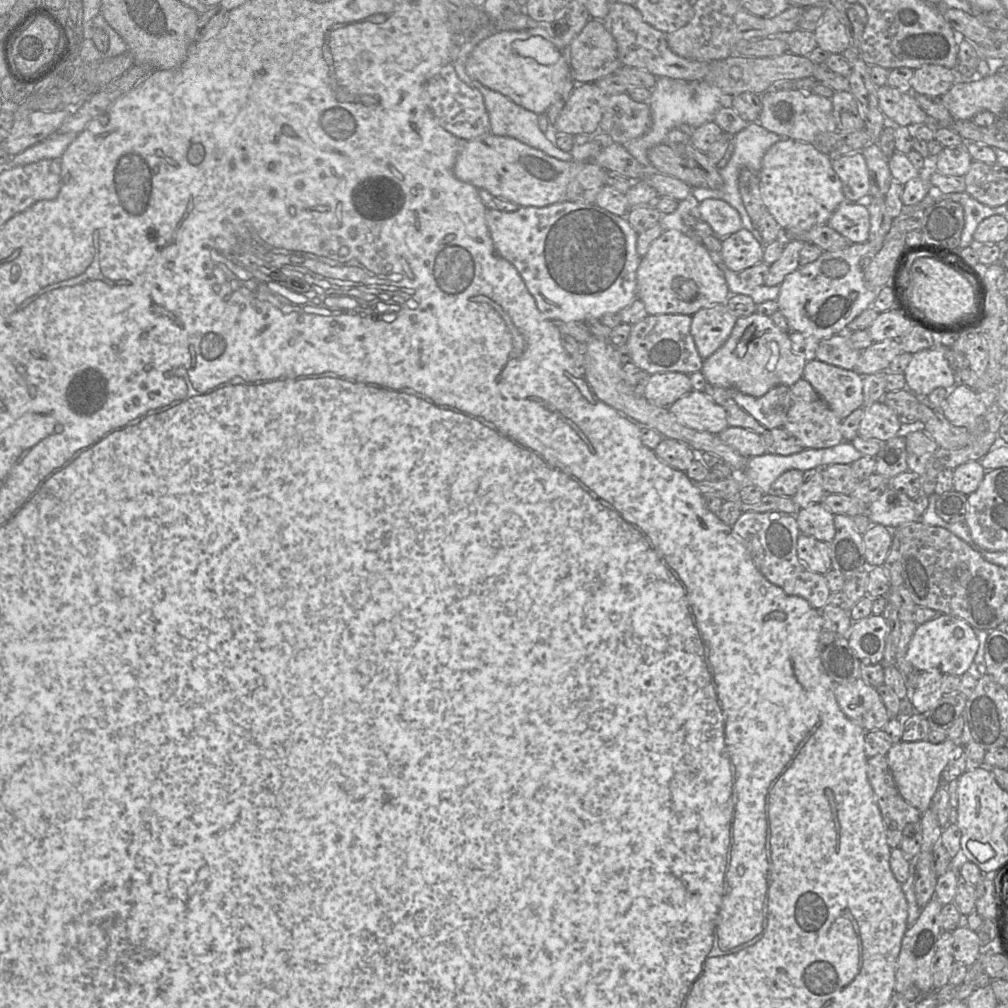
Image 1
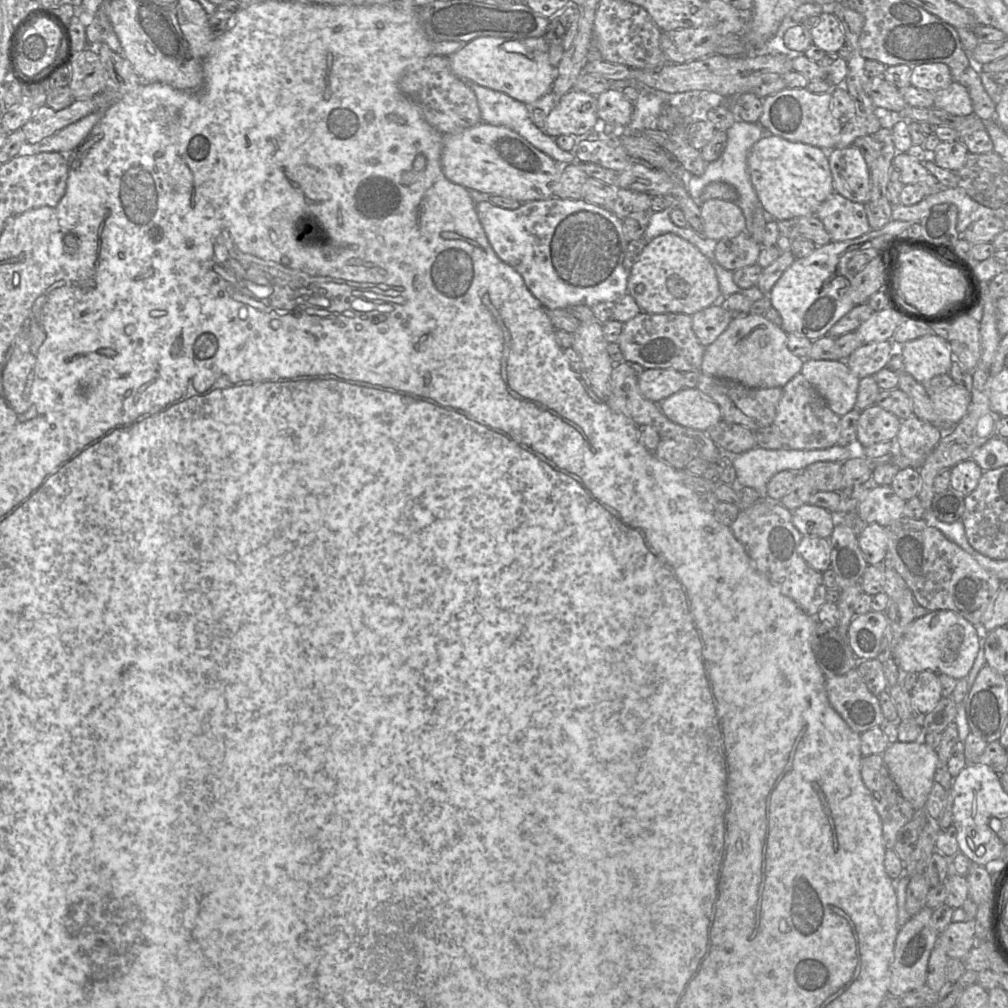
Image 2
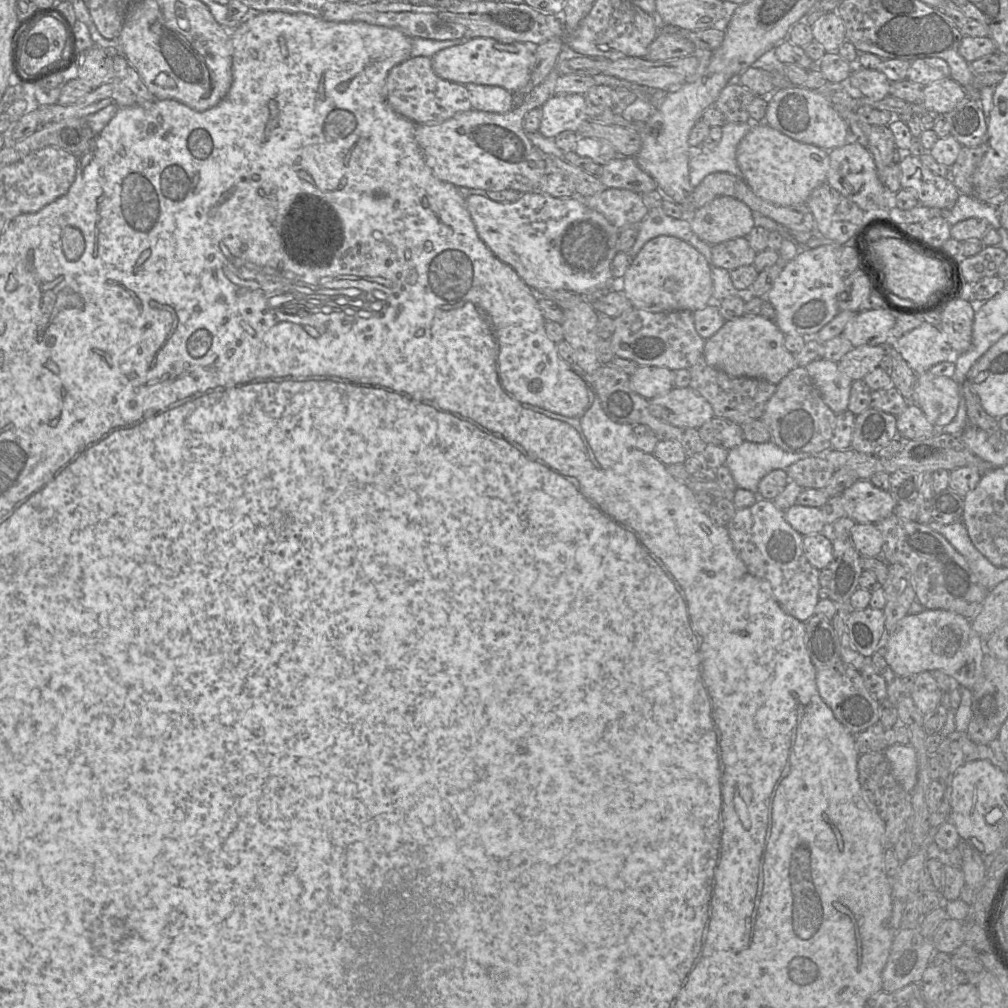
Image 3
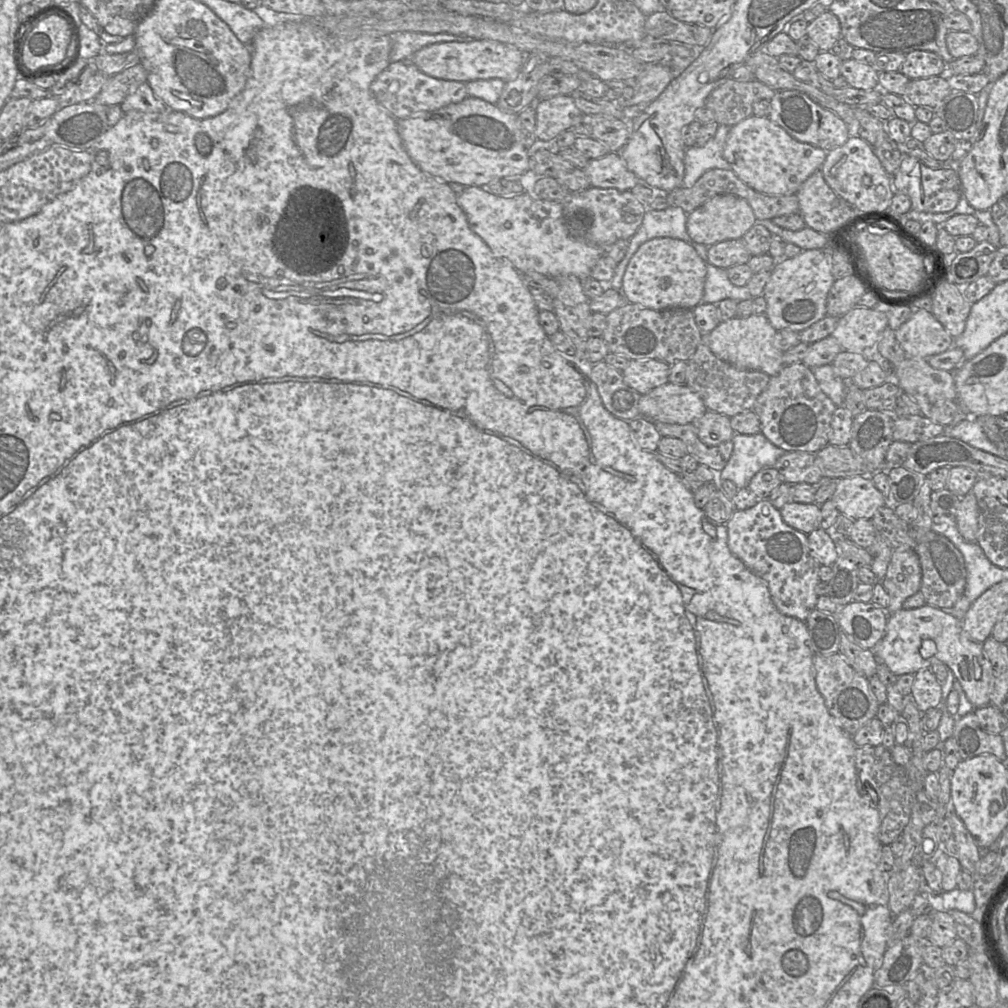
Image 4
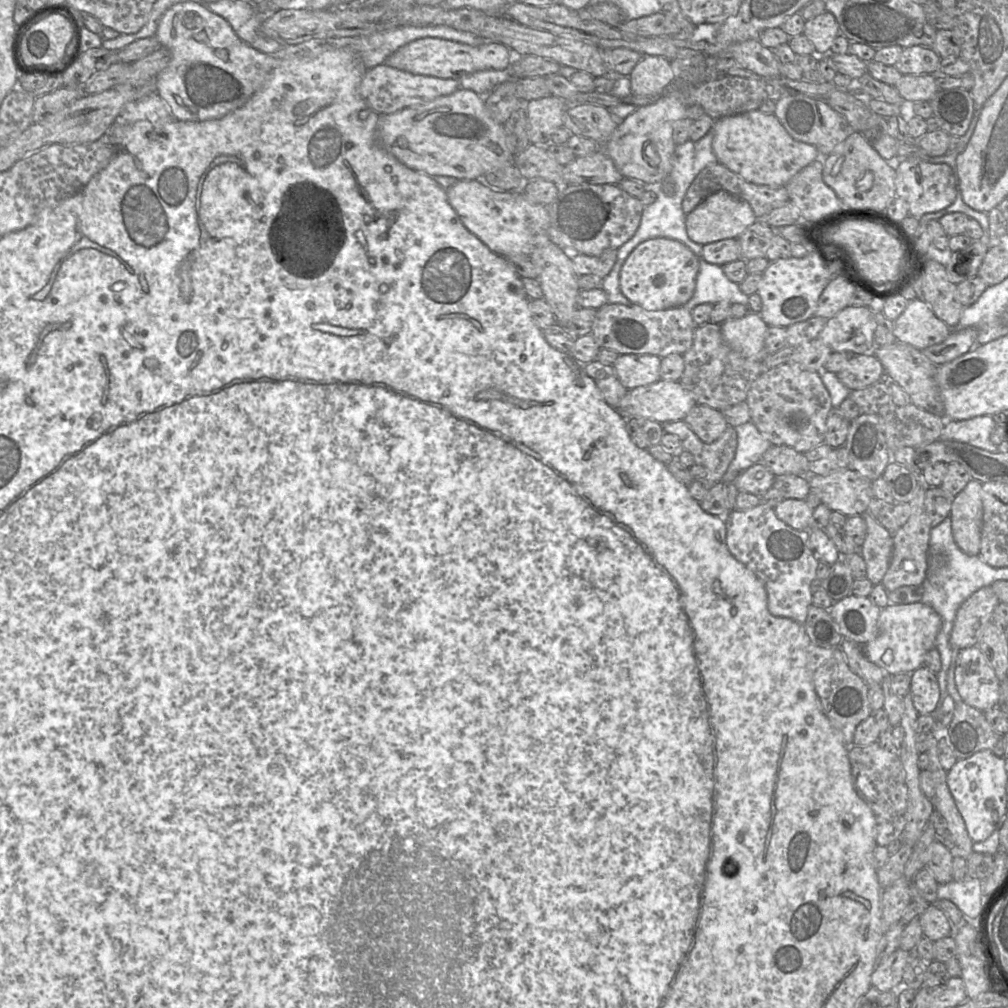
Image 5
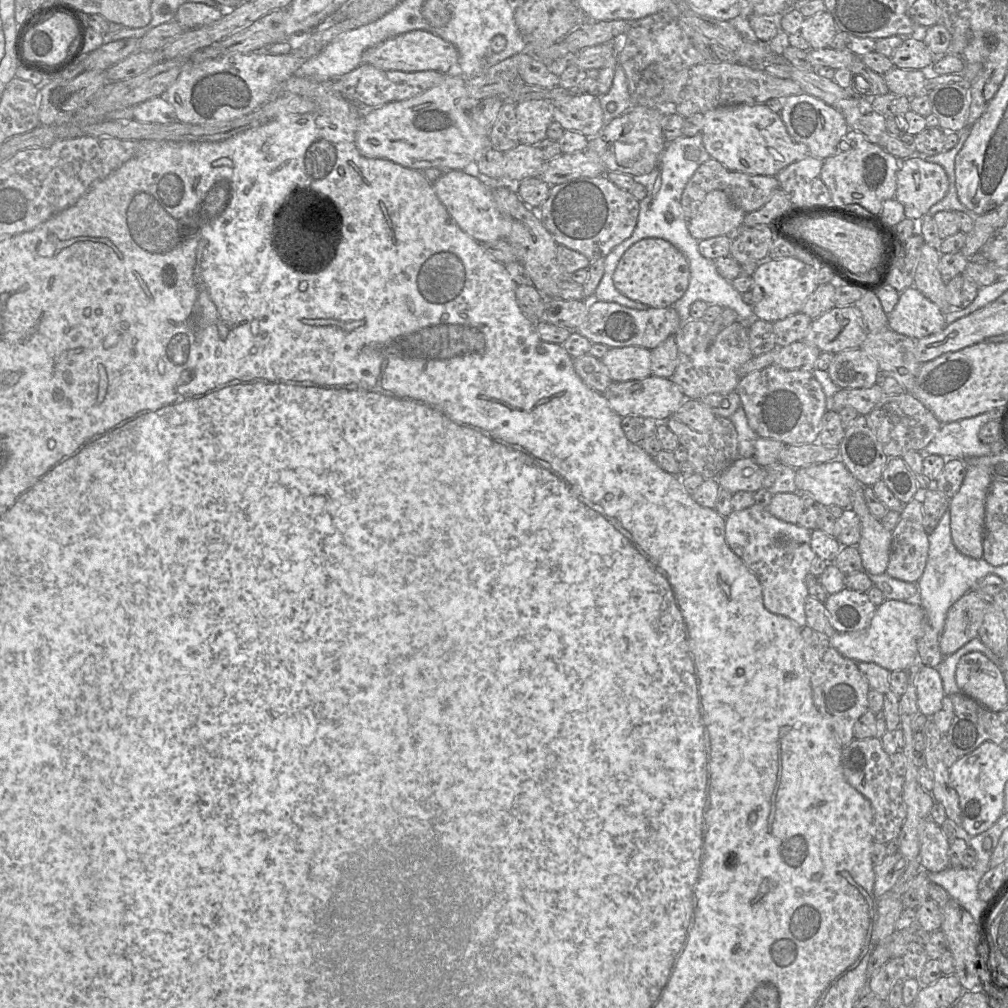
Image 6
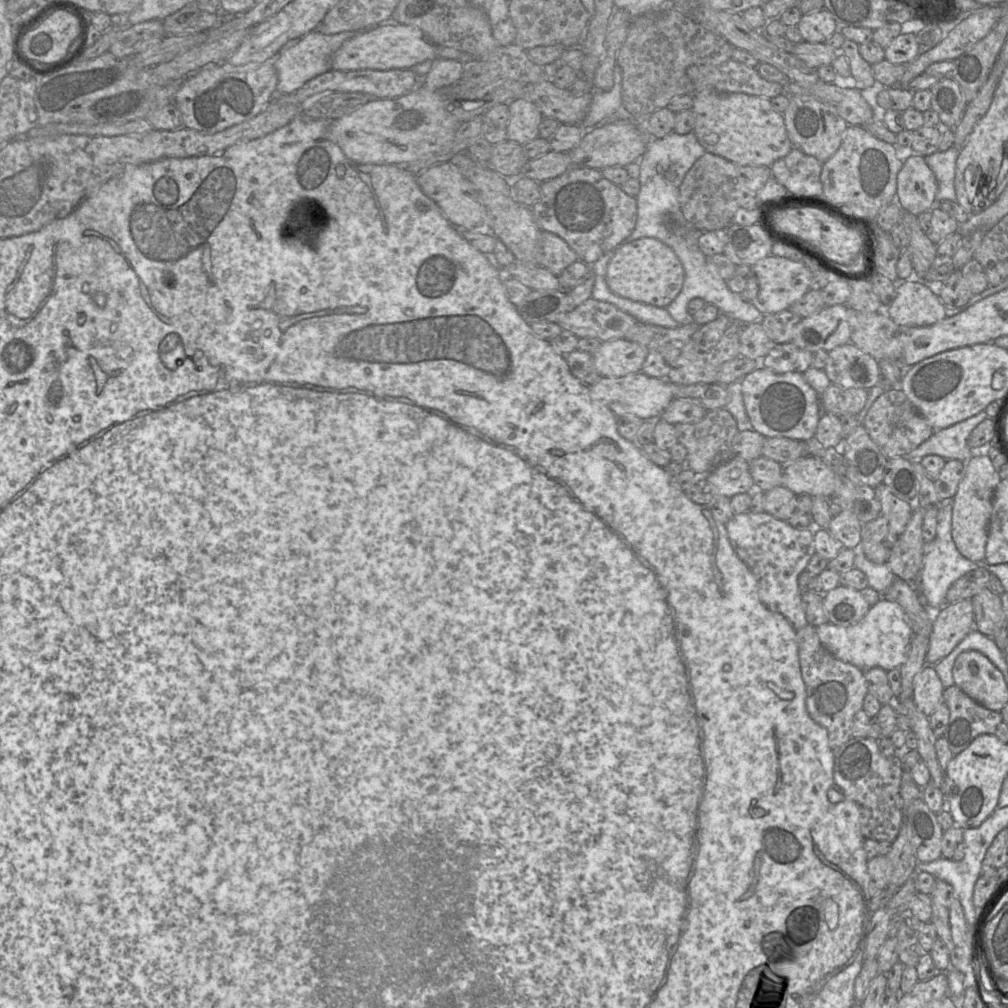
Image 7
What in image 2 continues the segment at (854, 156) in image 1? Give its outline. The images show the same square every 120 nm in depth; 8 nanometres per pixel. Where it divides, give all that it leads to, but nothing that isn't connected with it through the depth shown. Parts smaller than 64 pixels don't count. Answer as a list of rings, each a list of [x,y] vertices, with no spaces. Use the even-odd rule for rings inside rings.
[[[854,145],[828,151],[834,192],[865,204],[871,190],[870,172],[861,151]]]

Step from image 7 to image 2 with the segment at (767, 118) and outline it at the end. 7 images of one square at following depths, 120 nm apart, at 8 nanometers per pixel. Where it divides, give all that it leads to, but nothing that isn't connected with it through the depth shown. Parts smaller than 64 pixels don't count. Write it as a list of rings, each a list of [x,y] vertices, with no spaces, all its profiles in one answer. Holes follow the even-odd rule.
[[[772,134],[752,146],[747,164],[760,207],[773,220],[816,215],[818,208],[834,193],[828,152],[822,148]]]

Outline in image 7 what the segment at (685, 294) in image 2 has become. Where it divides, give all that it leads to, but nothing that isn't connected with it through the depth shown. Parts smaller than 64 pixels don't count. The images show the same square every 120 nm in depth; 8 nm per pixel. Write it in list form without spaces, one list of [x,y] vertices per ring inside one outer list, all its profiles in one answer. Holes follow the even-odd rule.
[[[644,237],[619,245],[608,263],[606,283],[618,296],[657,307],[667,307],[679,294],[684,269],[674,251],[656,238]]]

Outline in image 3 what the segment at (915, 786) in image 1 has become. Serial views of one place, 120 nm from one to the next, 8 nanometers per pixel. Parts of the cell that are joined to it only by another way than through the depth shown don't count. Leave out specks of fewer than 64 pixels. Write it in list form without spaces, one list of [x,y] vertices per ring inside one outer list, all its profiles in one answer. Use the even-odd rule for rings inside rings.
[[[893,744],[883,750],[892,774],[905,791],[911,793],[917,783],[918,763],[910,744]]]

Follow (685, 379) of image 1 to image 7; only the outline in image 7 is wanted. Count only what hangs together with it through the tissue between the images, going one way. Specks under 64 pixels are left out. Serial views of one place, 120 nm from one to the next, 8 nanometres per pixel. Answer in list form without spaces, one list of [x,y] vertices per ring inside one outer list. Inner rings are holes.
[[[613,339],[602,342],[592,358],[601,377],[623,377],[641,372],[648,351],[637,342]]]

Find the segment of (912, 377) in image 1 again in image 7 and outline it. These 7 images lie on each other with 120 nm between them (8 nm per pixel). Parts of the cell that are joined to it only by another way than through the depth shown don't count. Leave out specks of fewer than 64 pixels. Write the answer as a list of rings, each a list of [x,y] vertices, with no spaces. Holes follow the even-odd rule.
[[[916,277],[899,281],[896,297],[884,309],[894,323],[903,328],[930,326],[946,317],[936,285]]]

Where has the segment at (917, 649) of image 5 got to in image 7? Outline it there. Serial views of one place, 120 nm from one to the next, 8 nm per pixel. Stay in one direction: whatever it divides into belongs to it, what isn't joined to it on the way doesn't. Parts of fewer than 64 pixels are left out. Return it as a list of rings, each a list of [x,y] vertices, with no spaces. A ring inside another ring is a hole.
[[[885,598],[871,606],[855,625],[838,626],[828,622],[817,626],[816,631],[822,645],[833,656],[862,671],[873,667],[880,667],[885,671],[899,668],[906,661],[913,637],[911,625],[902,607]]]

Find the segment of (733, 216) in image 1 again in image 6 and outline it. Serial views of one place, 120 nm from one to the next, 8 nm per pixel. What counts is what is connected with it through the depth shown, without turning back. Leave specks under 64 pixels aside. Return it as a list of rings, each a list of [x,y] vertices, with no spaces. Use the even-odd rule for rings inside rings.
[[[721,190],[710,191],[701,204],[696,214],[688,220],[688,230],[696,240],[704,240],[716,236],[729,235],[733,230],[743,224],[745,212],[736,207],[728,195]]]

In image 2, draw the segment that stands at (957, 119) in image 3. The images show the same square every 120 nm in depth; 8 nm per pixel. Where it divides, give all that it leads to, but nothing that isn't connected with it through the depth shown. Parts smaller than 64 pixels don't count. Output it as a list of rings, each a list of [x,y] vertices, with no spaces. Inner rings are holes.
[[[974,113],[965,116],[964,121],[955,130],[958,132],[958,141],[965,145],[969,153],[982,154],[993,151],[993,143],[984,121]]]

